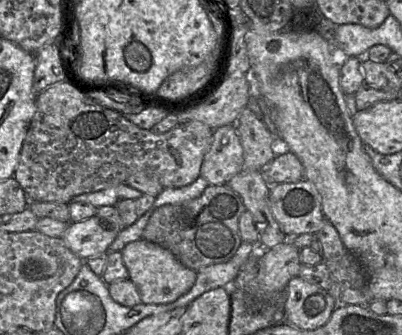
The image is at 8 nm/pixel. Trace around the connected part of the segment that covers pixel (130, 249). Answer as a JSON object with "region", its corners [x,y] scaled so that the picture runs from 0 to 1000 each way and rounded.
{"region":[[[361,713],[318,725],[303,746],[303,773],[321,833],[341,857],[358,907],[415,907],[473,869],[488,839],[488,809],[458,794],[418,743]]]}

